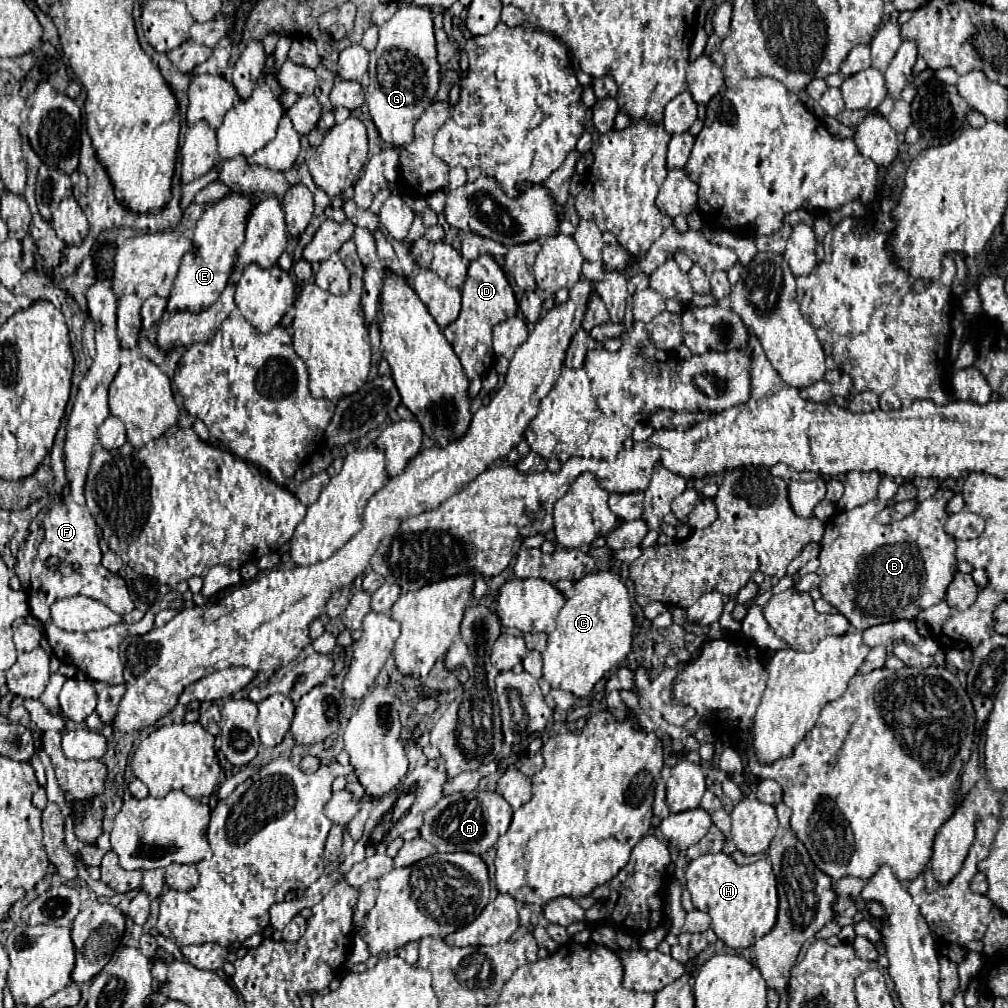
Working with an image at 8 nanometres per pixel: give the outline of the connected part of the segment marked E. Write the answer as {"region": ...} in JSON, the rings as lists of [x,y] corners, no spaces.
{"region":[[[230,191],[224,199],[212,203],[196,223],[196,227],[188,233],[188,239],[192,241],[192,251],[184,253],[178,275],[174,279],[172,295],[168,299],[168,309],[190,309],[200,311],[210,307],[220,293],[224,291],[228,277],[236,263],[236,251],[244,241],[244,229],[250,209],[254,207],[254,201],[246,197],[244,193]]]}

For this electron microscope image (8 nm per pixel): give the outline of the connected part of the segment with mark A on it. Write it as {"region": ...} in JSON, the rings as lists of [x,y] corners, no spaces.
{"region":[[[468,791],[446,795],[436,807],[426,811],[420,827],[420,837],[436,847],[438,853],[472,851],[476,855],[486,853],[508,831],[512,819],[512,807],[494,791]]]}

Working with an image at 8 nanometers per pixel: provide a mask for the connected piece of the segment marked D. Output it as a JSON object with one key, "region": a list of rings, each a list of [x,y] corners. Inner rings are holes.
{"region":[[[480,255],[468,263],[468,277],[462,287],[462,309],[454,323],[442,329],[446,341],[458,355],[468,379],[478,379],[490,371],[494,363],[492,355],[492,327],[508,317],[517,315],[518,300],[503,269],[490,255]]]}

